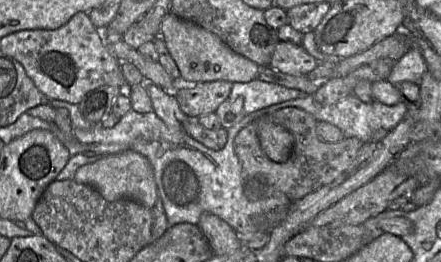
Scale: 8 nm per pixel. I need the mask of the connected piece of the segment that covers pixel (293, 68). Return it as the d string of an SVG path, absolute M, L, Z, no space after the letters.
M280 41L269 67L289 75L308 76L318 64L319 62L302 46Z

